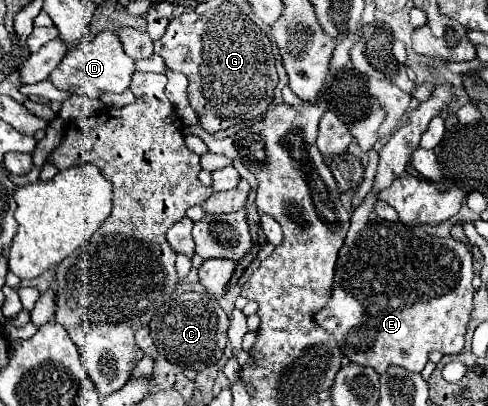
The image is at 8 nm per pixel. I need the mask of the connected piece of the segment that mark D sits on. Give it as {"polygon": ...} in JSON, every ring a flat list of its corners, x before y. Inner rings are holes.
{"polygon":[[100,32,88,44,76,46,64,54,58,68,50,74,50,82,58,90,70,90,80,96,100,98,104,92,124,92,134,74,134,60,124,52,114,32]]}

